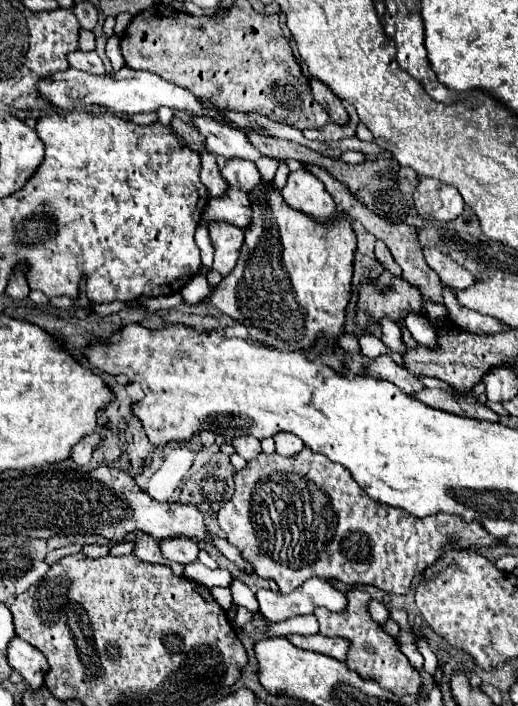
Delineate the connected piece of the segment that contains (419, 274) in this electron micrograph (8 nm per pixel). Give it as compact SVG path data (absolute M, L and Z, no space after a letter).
M307 166L307 170L309 170L313 176L317 176L317 178L325 184L327 192L333 196L333 200L335 200L335 204L339 206L341 212L345 212L351 220L359 220L371 234L375 234L379 240L383 240L383 242L389 246L391 256L393 256L395 262L401 266L403 278L405 278L409 284L417 284L419 290L425 292L425 294L427 294L429 298L433 298L435 302L439 302L439 304L443 302L443 298L441 298L441 280L439 280L439 276L435 276L435 272L433 272L433 270L425 264L425 260L423 260L423 252L421 252L419 240L417 240L417 234L419 234L417 228L409 226L409 224L389 224L389 222L385 222L383 218L375 216L371 210L363 208L363 204L361 204L359 200L355 200L355 198L347 192L347 188L343 188L343 184L339 184L335 178L331 178L327 172L323 172L323 168Z

